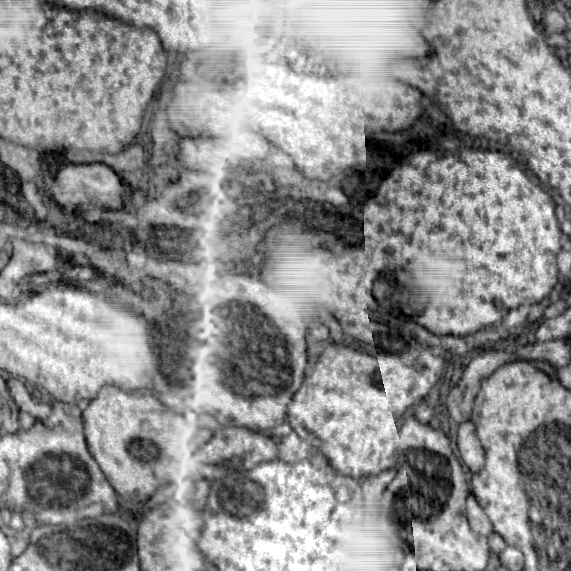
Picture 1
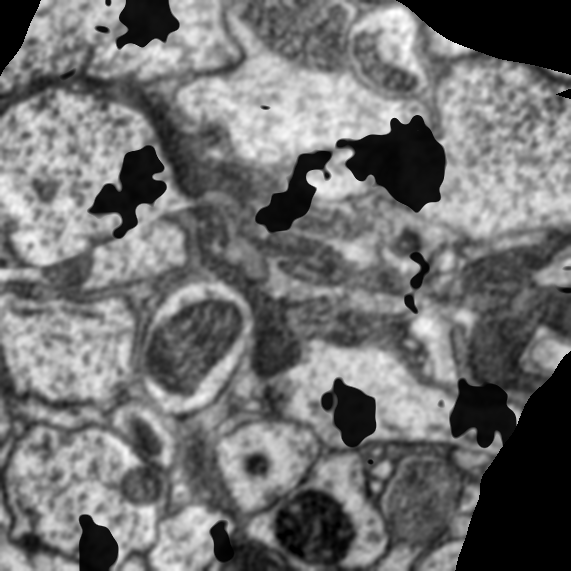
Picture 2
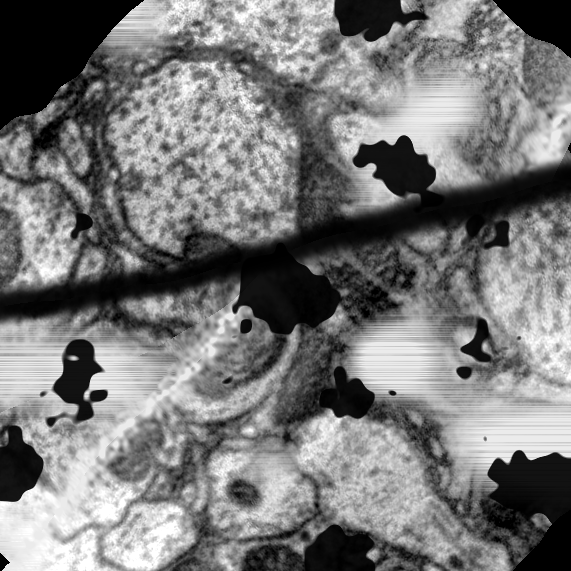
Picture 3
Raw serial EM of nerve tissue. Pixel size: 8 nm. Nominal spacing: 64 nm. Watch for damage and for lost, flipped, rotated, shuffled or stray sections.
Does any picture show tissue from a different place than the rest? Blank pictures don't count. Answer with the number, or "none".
none

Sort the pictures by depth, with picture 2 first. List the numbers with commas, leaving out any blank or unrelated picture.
2, 3, 1

